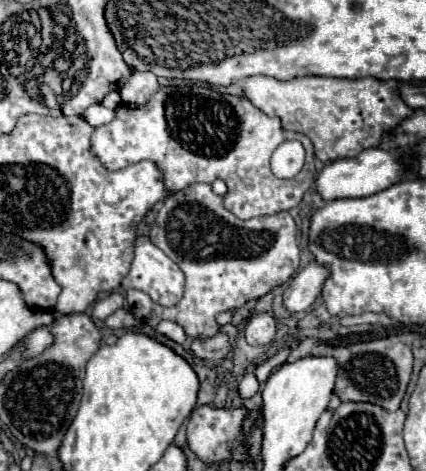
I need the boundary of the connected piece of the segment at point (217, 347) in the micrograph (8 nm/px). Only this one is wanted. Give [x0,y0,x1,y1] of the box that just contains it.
[191,333,231,359]

